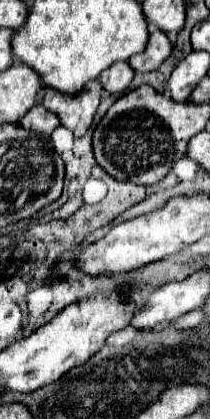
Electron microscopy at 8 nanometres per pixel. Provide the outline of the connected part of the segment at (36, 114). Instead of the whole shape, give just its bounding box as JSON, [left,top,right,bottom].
[20,105,60,135]

